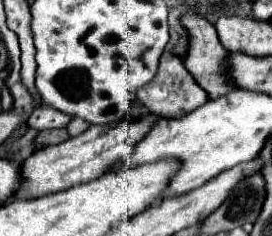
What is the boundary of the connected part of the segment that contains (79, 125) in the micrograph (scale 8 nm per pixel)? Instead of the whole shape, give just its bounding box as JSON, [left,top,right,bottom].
[67,118,90,137]

